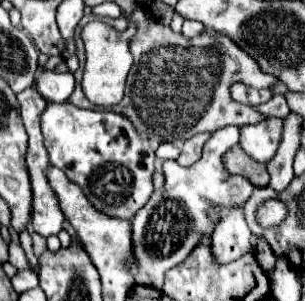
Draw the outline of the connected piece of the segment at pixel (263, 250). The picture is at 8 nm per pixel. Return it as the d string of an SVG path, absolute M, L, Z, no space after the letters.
M260 237L256 246L256 259L266 275L270 275L275 267L276 257L267 241Z

